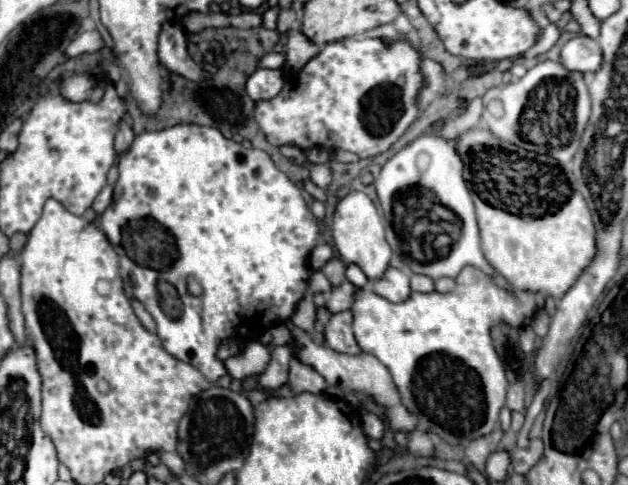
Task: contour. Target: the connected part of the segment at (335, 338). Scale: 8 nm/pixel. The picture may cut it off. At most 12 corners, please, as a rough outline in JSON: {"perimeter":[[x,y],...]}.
{"perimeter":[[352,311],[334,313],[324,343],[338,353],[362,353],[352,333]]}

